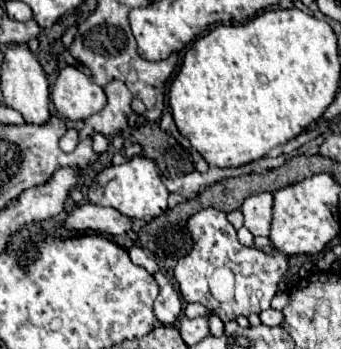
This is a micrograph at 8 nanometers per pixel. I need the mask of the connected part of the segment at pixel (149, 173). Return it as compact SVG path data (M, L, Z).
M135 156L121 166L109 166L95 176L95 186L89 190L89 200L101 206L111 206L129 218L151 220L167 210L169 190L159 178L155 162L143 156Z

